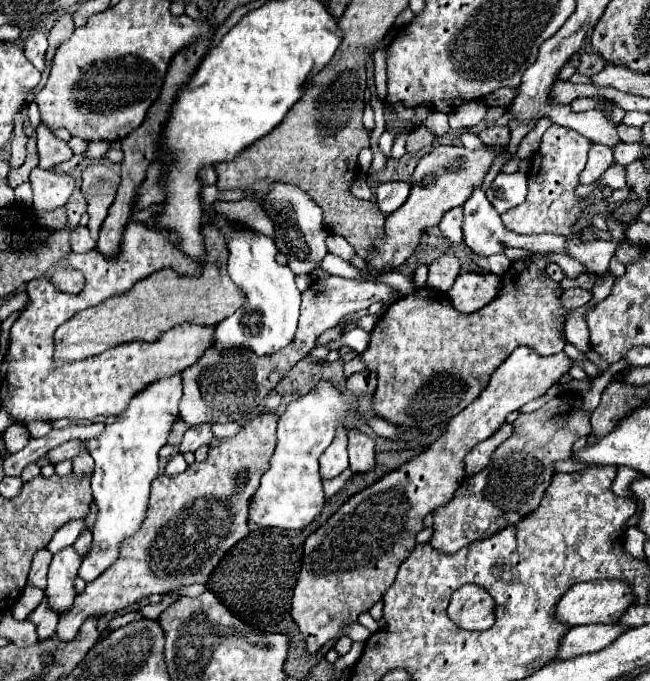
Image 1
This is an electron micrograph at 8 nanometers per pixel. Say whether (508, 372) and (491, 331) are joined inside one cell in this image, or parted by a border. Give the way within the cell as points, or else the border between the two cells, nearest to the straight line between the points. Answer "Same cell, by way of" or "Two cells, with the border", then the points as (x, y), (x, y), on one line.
Two cells, with the border (486, 389), (490, 376), (498, 369), (500, 364), (503, 364), (508, 359), (512, 352), (516, 351), (516, 348), (520, 346), (527, 346), (528, 348)

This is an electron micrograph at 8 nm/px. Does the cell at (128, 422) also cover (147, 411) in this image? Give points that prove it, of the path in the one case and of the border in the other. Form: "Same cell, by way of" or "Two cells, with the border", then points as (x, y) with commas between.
Same cell, by way of (137, 422)

